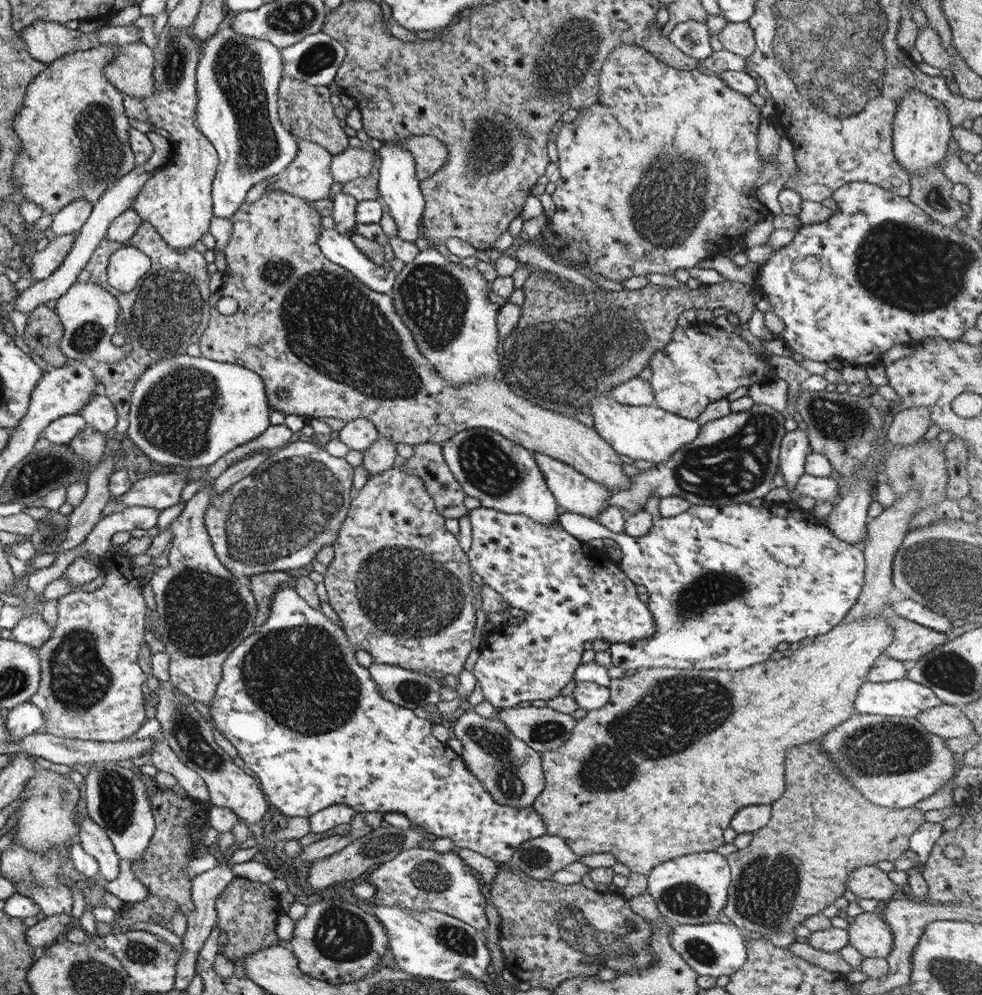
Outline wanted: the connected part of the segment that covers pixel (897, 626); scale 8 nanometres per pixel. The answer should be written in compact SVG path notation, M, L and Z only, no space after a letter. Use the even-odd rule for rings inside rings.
M900 616L891 617L889 624L894 628L894 640L884 655L898 661L920 661L932 650L949 642L946 633L925 628Z

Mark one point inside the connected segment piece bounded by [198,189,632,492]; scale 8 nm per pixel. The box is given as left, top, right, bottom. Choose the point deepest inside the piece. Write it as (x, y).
(308, 327)

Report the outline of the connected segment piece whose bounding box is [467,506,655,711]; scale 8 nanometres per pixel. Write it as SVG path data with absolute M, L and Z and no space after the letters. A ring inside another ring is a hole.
M478 507L470 510L468 517L472 526L472 543L467 555L469 561L474 568L474 572L482 577L482 580L489 588L496 590L504 600L513 607L522 609L527 613L525 620L516 626L506 626L504 631L498 638L493 638L489 642L484 642L482 652L478 658L478 662L474 666L473 673L477 683L480 684L480 690L485 700L496 707L497 711L505 708L516 707L520 702L532 702L533 700L552 700L561 694L562 688L566 688L569 682L574 680L574 672L582 663L582 655L584 653L584 643L601 640L606 643L634 643L642 641L643 638L650 638L654 634L655 621L648 609L648 604L640 600L639 594L635 591L635 585L625 576L624 571L619 565L612 561L609 557L604 556L602 552L594 550L587 542L578 540L568 534L560 525L536 524L530 516L523 514L510 514L500 512L494 508Z

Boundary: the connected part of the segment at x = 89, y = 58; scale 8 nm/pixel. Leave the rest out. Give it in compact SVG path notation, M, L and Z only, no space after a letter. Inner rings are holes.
M96 42L90 50L74 52L54 60L28 85L23 106L13 117L12 129L21 143L9 182L20 188L17 198L34 203L43 216L54 216L74 200L88 200L93 205L120 178L136 168L129 143L130 120L123 106L123 94L108 80L106 65L120 51L116 44Z

